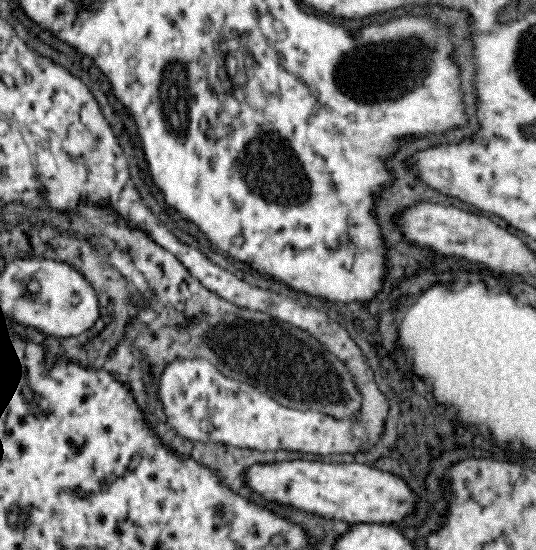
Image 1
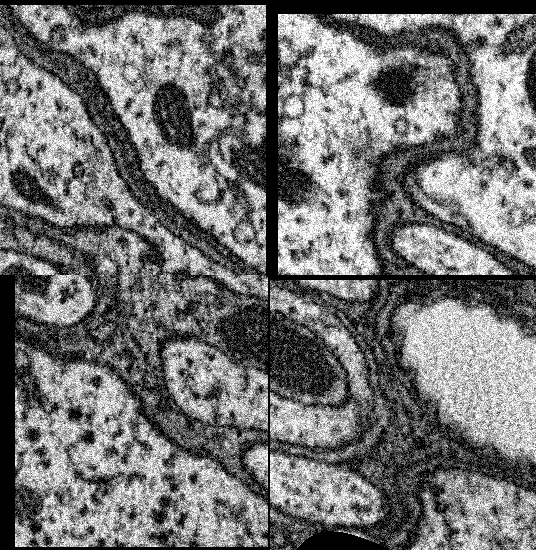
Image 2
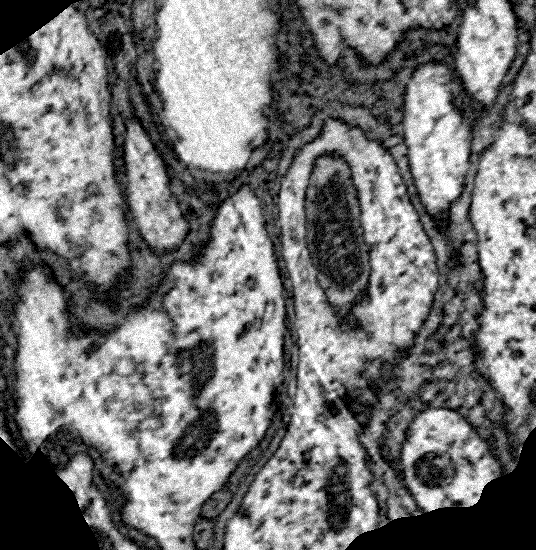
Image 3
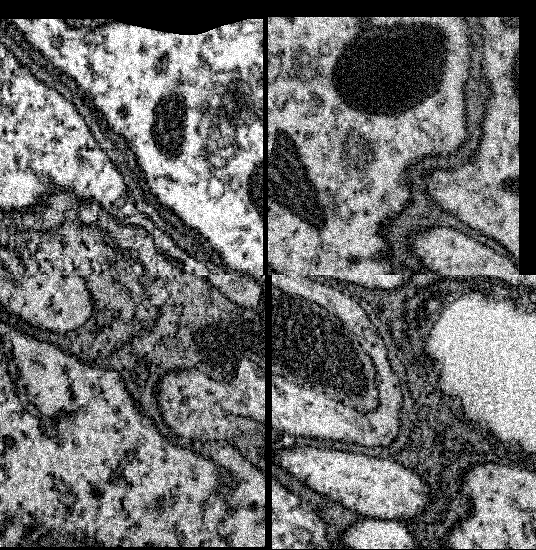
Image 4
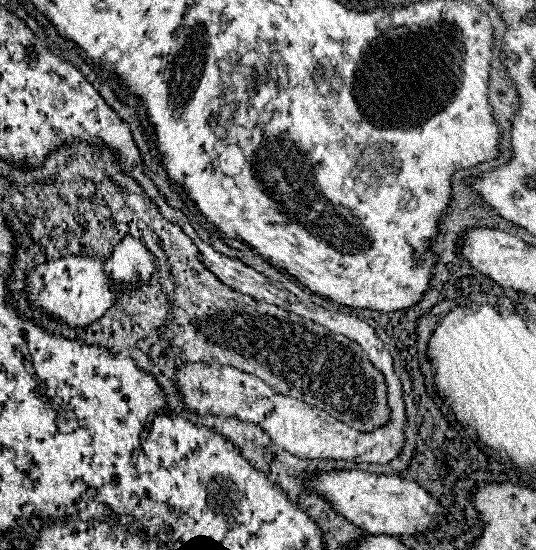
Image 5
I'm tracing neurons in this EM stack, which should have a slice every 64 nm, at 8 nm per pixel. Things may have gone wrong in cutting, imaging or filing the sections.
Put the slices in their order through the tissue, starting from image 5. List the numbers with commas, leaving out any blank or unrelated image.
5, 4, 1, 2, 3

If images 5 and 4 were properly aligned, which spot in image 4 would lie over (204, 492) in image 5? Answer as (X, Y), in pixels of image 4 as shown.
(195, 507)

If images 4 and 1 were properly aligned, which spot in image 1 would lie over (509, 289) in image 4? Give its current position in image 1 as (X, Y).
(503, 283)

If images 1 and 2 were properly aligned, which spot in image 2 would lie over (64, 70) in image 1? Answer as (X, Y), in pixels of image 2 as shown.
(62, 74)

